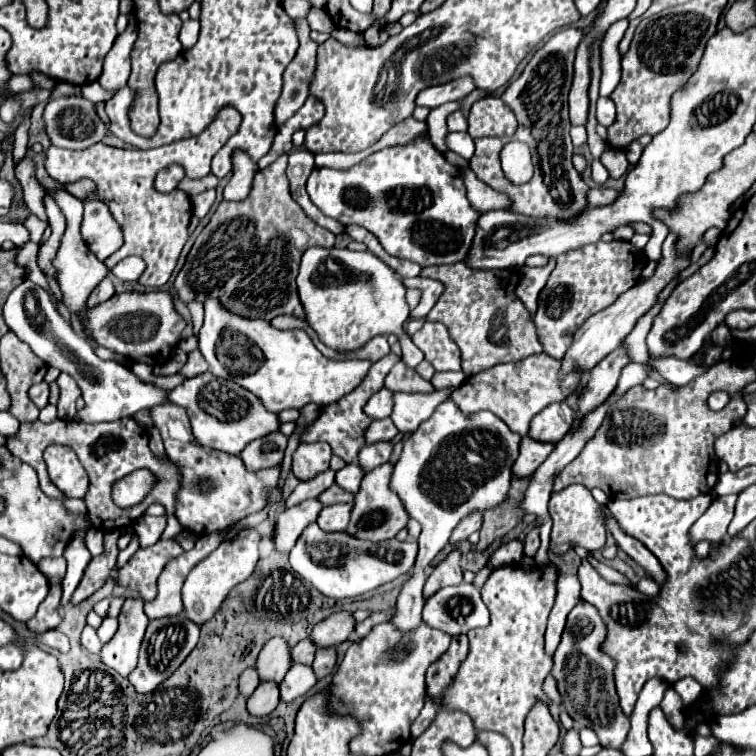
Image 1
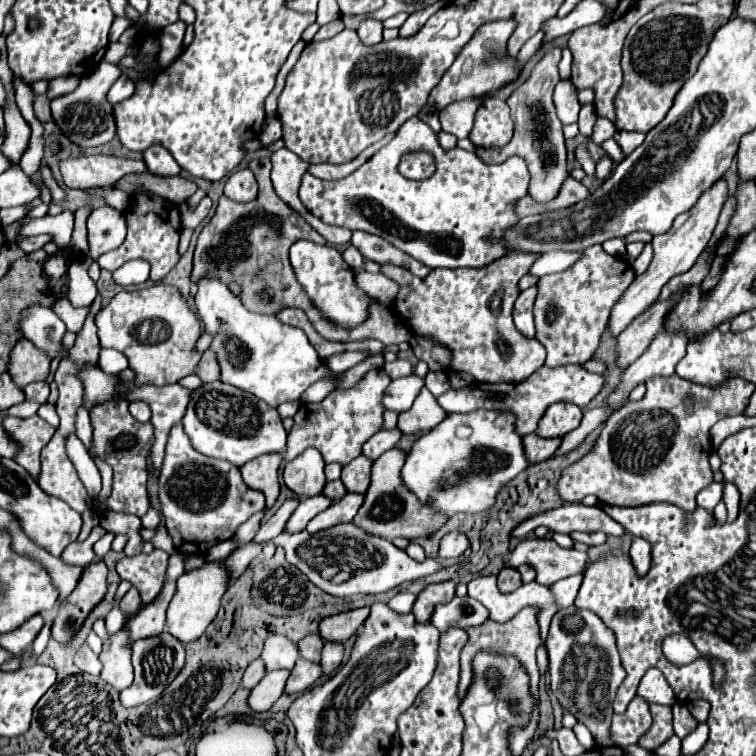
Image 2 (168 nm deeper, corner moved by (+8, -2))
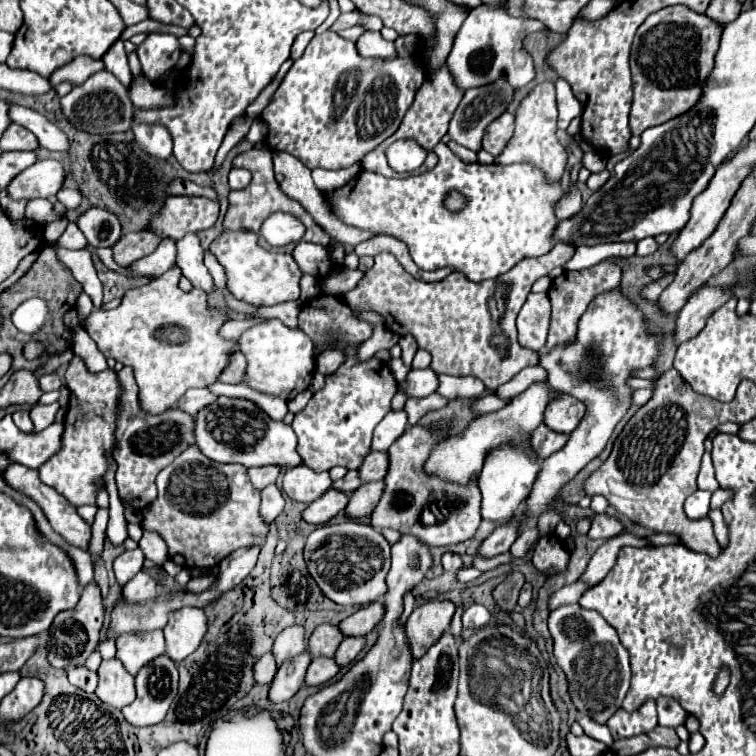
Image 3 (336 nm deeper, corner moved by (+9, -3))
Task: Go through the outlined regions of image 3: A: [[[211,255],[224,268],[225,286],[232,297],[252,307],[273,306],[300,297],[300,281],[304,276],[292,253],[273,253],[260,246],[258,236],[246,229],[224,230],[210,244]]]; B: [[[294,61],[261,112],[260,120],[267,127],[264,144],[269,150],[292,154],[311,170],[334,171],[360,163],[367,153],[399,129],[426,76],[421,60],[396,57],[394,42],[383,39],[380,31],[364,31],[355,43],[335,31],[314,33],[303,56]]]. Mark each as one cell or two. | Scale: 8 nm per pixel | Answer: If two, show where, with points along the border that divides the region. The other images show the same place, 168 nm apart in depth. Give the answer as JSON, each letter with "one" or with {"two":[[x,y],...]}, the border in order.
{"A":"one","B":{"two":[[354,43],[355,50],[367,58],[387,60],[395,57]]}}

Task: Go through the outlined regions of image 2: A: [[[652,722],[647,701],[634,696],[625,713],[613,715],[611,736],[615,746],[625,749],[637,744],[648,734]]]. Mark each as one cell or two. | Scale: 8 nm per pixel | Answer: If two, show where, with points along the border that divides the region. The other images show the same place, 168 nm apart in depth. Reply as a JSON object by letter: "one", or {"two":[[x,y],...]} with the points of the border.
{"A":"one"}

